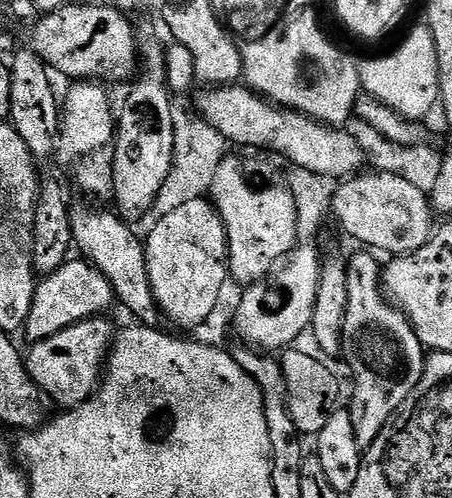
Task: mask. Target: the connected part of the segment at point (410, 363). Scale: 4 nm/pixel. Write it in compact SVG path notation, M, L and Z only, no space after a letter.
M362 249L359 252L359 255L349 257L346 264L348 303L343 319L340 355L341 358L346 358L346 363L350 366L350 375L354 378L354 400L348 404L348 410L352 417L352 429L356 429L356 445L365 449L374 444L376 437L380 437L384 425L388 425L388 421L402 408L404 401L408 401L412 389L416 389L426 369L428 355L416 337L414 326L407 321L406 314L386 298L382 289L380 263L373 259L375 256L369 250Z

